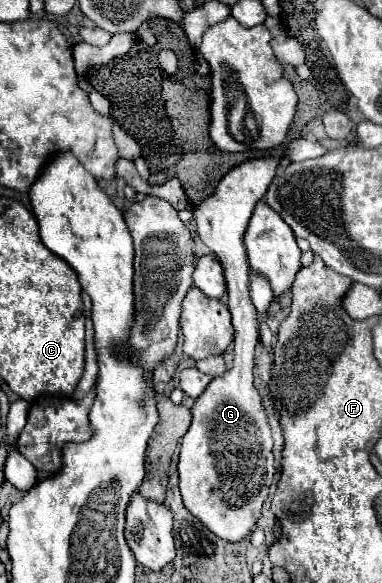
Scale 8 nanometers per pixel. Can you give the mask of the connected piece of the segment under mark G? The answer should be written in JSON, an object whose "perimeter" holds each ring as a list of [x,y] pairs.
{"perimeter":[[[256,158],[232,168],[220,180],[214,196],[192,210],[198,238],[218,256],[228,290],[228,308],[234,324],[234,364],[224,376],[214,378],[192,406],[192,426],[180,446],[180,494],[184,506],[216,536],[230,542],[244,540],[270,492],[274,480],[272,436],[260,394],[254,388],[254,348],[260,340],[256,310],[248,298],[248,260],[242,236],[256,202],[266,194],[280,158]]]}

